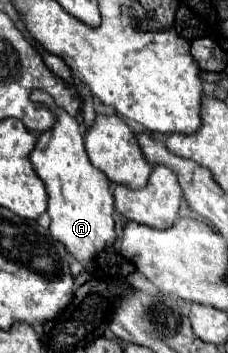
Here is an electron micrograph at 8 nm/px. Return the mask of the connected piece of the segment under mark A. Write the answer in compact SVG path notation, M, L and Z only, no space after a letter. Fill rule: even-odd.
M31 91L31 101L47 105L57 117L55 125L37 137L35 149L29 155L33 169L43 179L49 195L47 211L51 217L51 235L61 241L87 271L93 271L95 255L107 245L115 243L115 223L111 217L115 211L115 203L109 191L109 179L105 179L101 169L93 167L93 163L89 161L83 145L81 125L77 123L77 119L57 107L53 97L45 91Z

